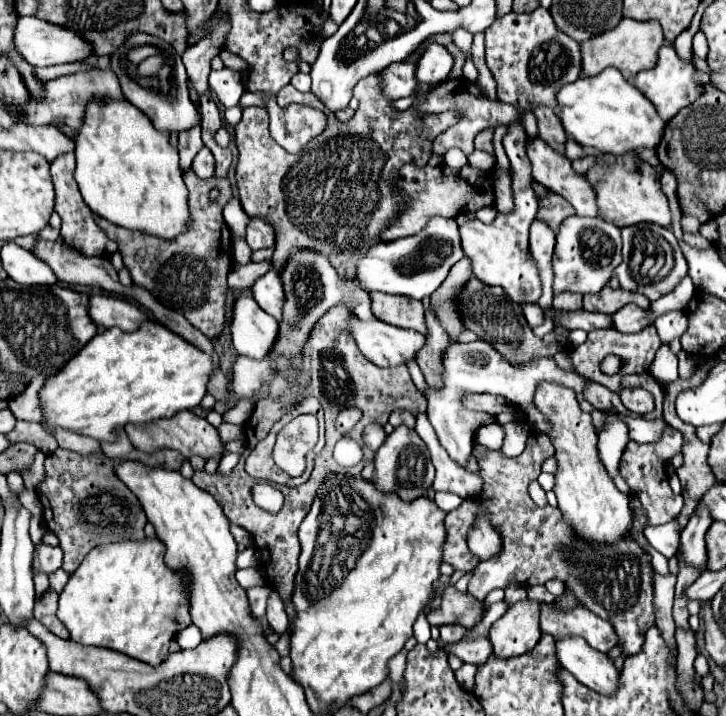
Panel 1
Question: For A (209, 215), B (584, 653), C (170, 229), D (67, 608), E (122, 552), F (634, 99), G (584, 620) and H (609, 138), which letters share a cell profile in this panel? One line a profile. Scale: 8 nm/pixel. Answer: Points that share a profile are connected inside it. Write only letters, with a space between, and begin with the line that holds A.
A
B
C
D E
F H
G

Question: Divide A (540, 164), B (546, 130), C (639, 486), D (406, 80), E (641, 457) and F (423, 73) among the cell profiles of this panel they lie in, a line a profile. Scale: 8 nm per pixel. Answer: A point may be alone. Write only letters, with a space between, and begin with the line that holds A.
A
B
C E
D
F

